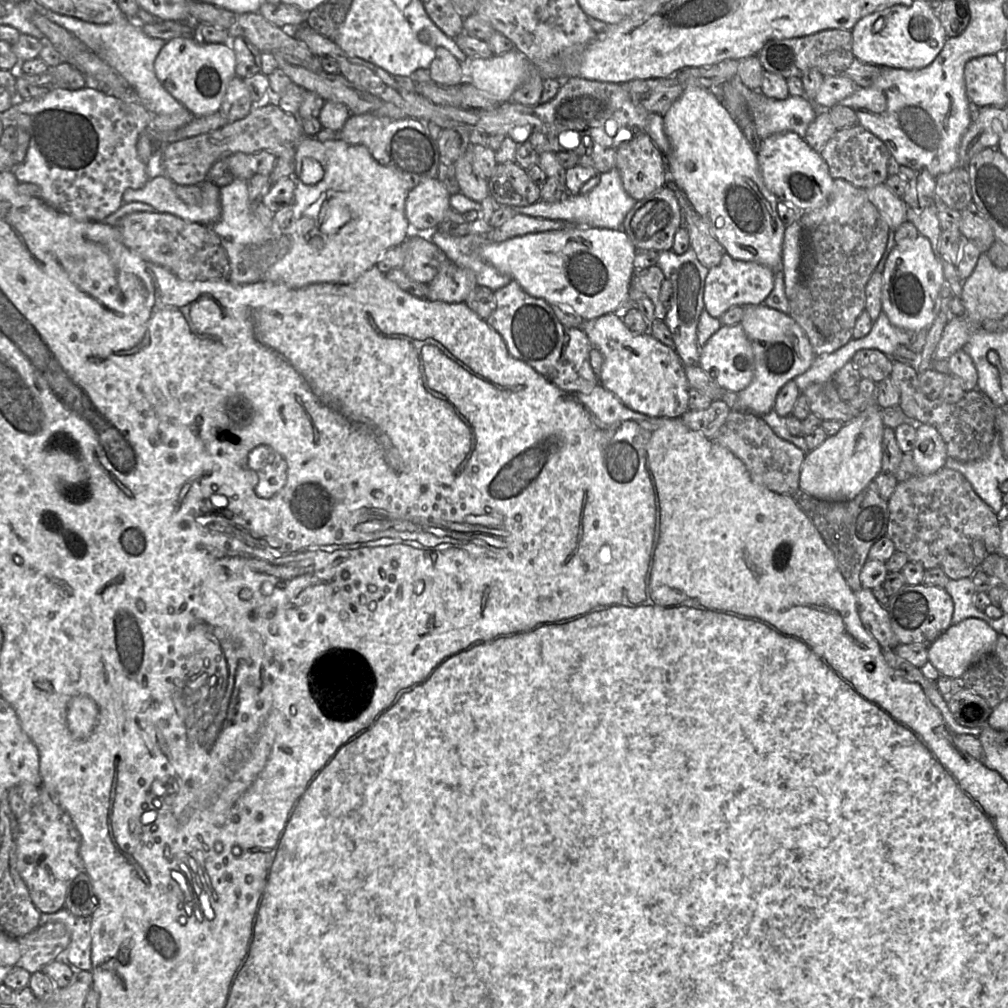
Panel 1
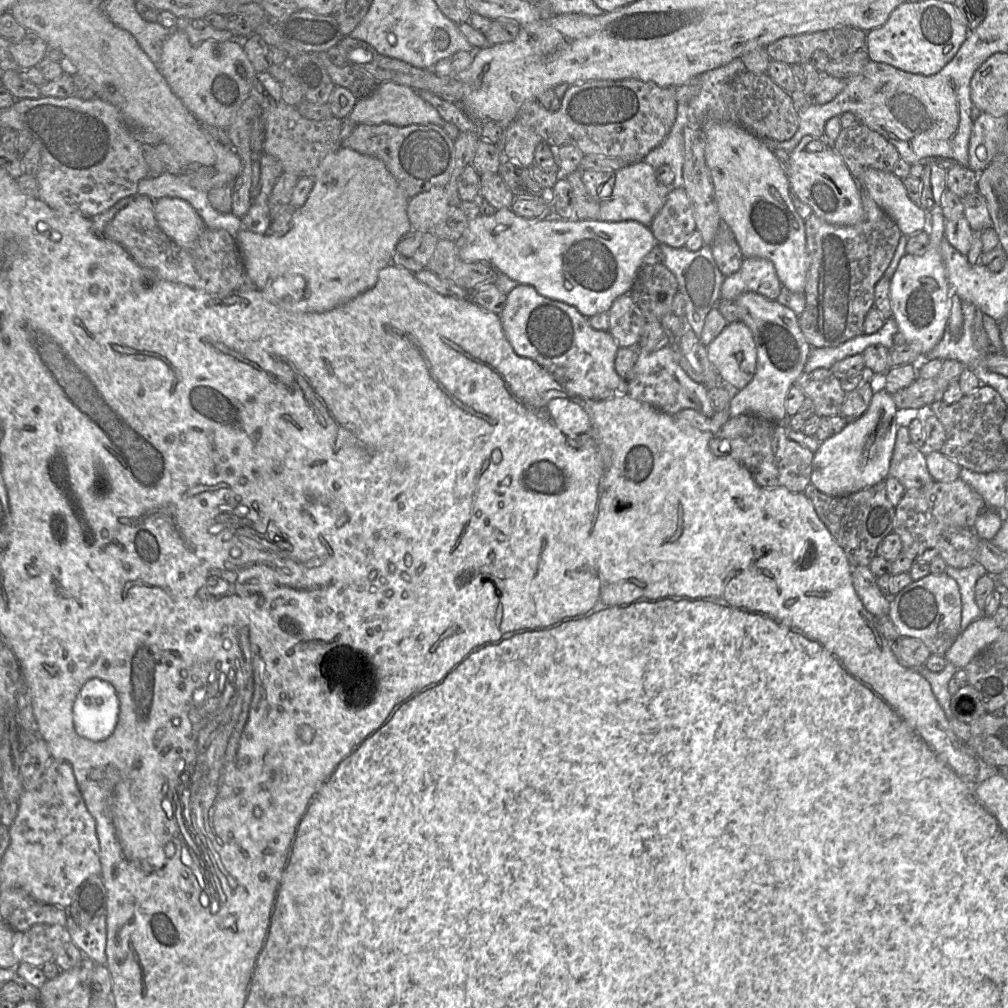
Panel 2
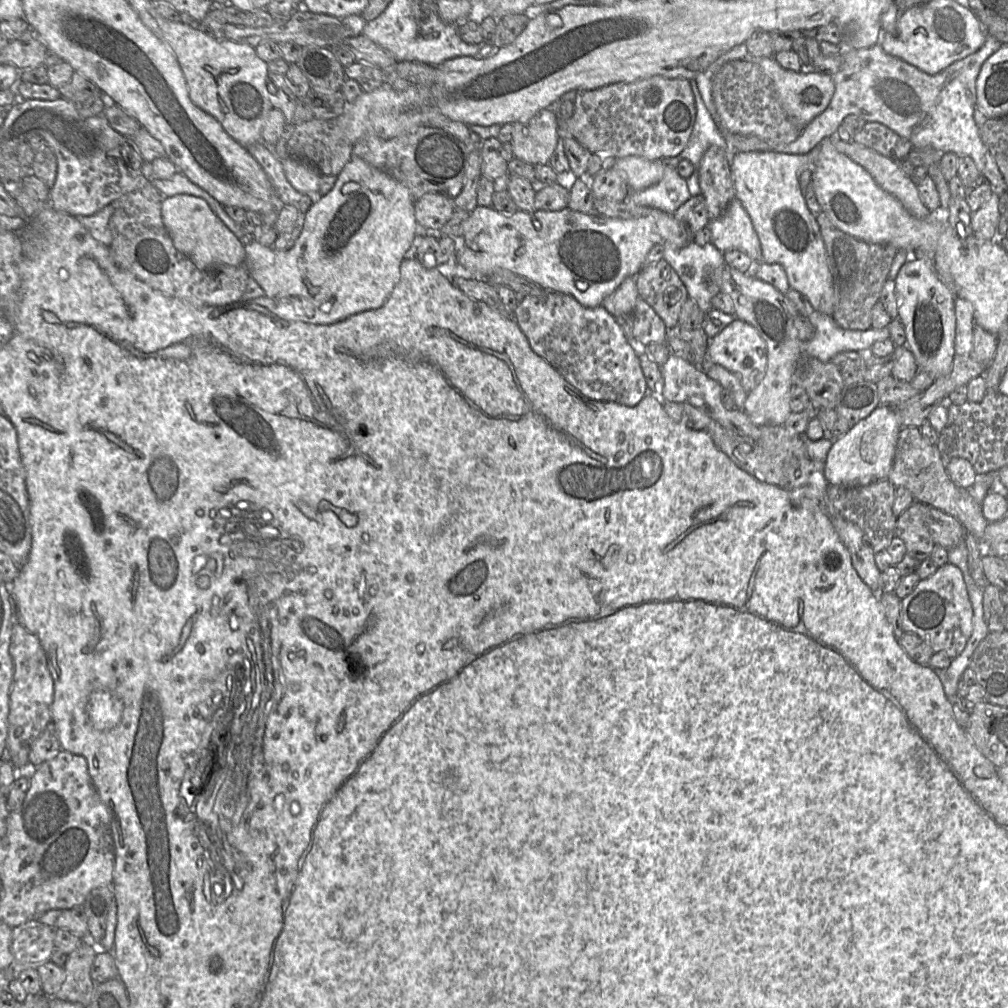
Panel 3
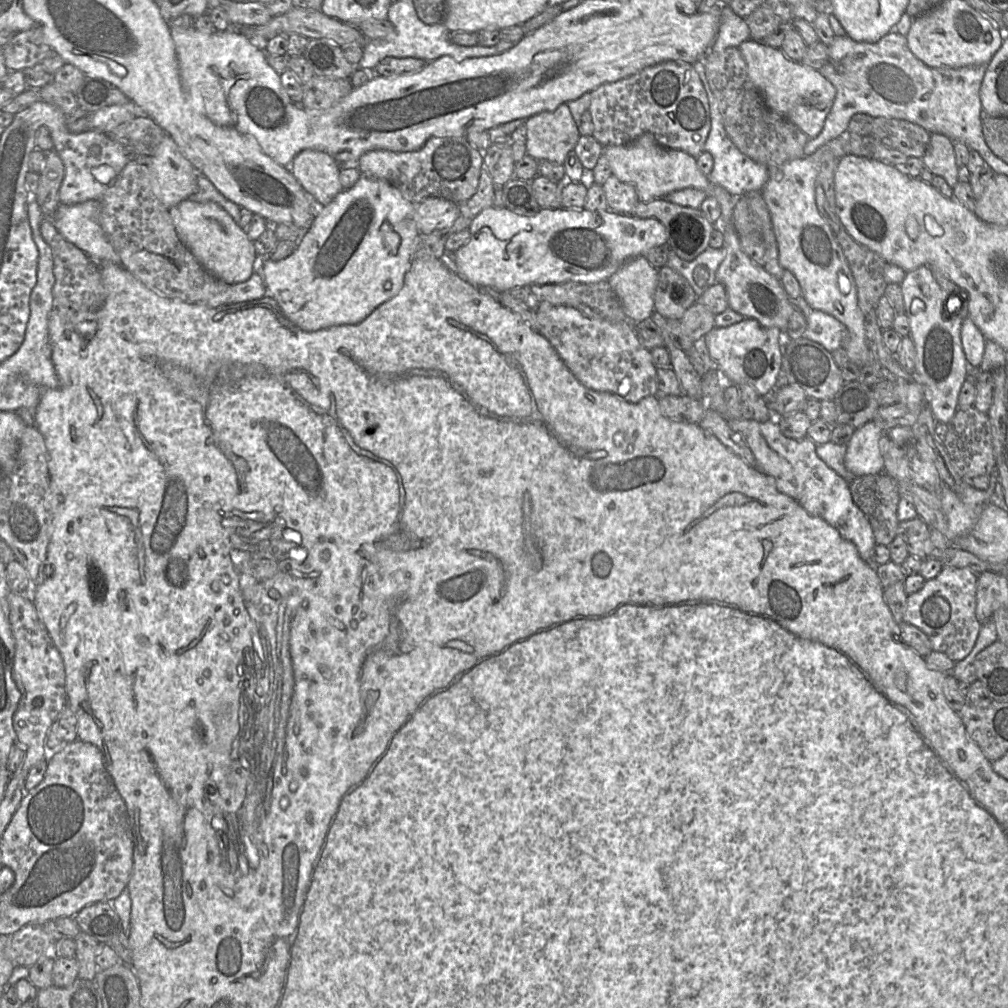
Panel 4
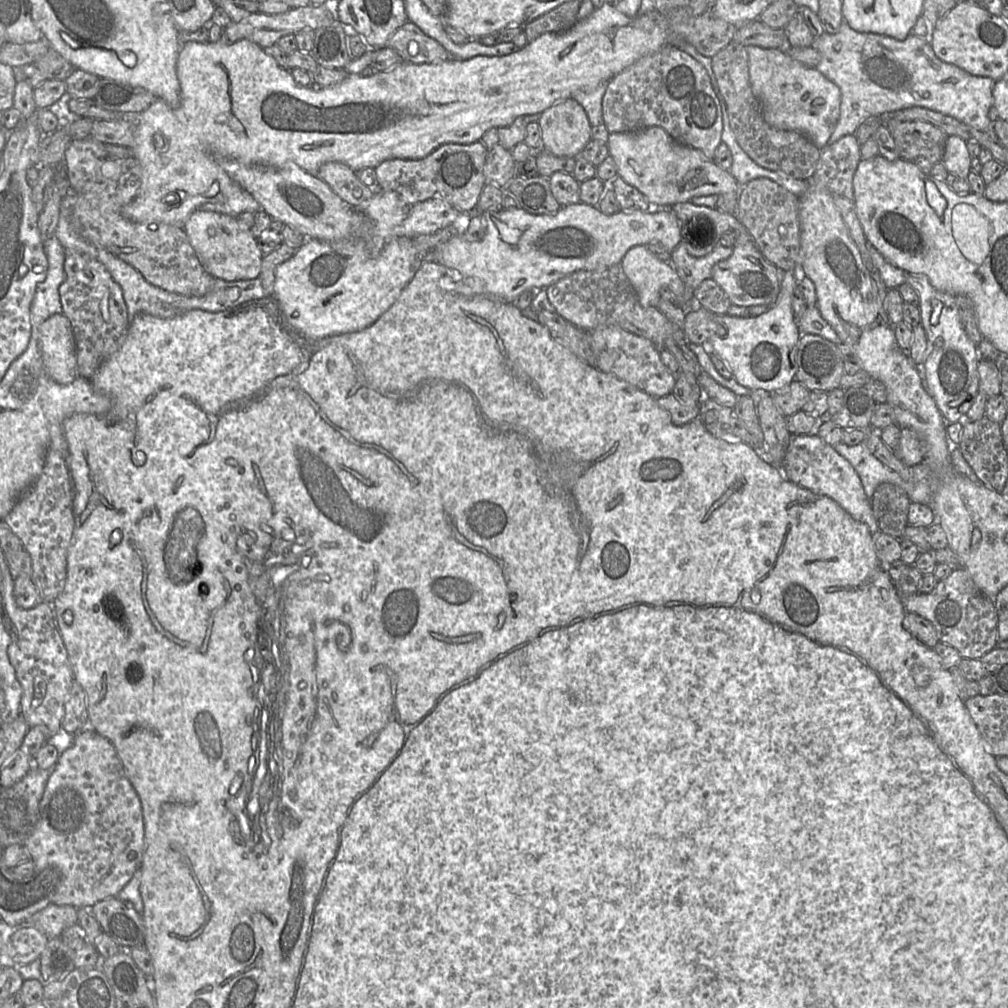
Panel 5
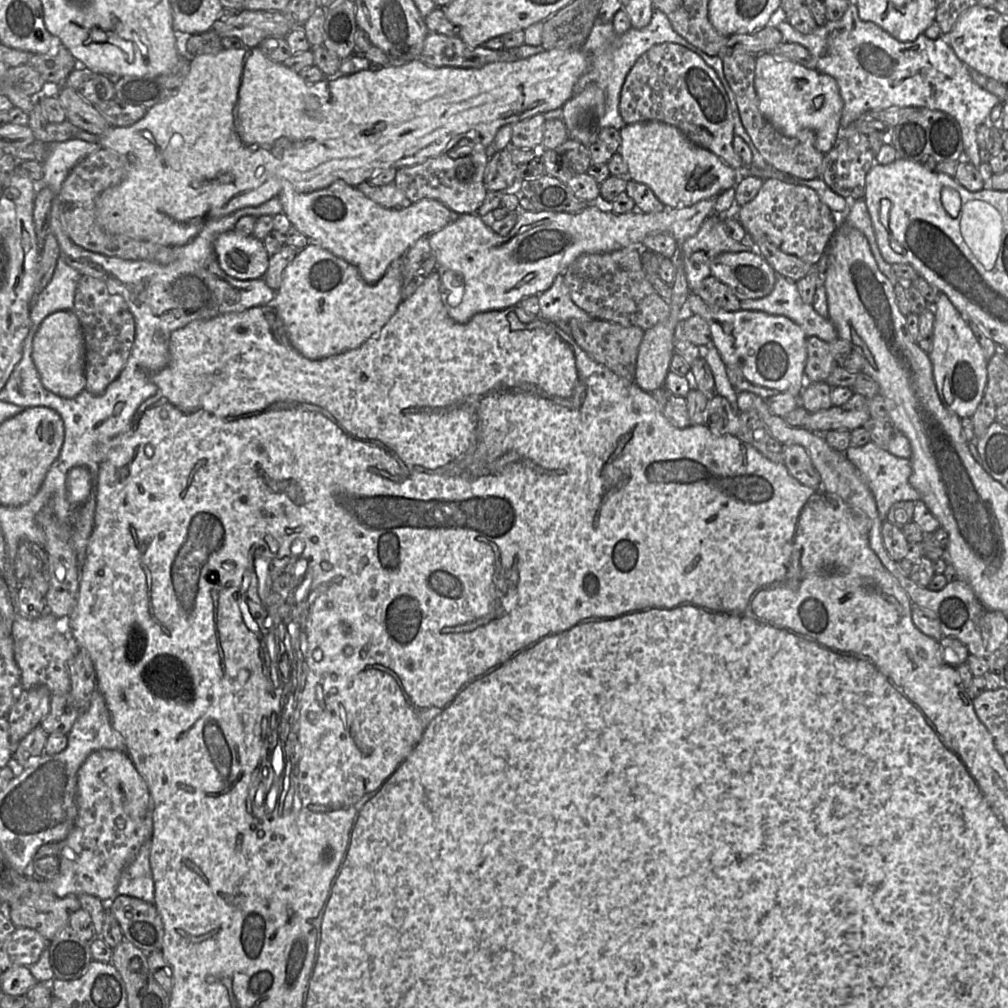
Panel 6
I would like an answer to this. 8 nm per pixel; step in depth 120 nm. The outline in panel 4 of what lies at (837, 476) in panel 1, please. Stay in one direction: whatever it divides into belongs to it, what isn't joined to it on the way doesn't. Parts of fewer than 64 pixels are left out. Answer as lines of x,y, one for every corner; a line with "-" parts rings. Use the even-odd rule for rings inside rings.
875,421
856,429
846,444
845,468
856,477
884,472
879,442
886,430

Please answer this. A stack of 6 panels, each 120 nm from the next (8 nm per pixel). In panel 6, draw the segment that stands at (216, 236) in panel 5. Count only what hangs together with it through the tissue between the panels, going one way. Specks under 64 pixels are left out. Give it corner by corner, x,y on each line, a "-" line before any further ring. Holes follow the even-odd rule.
236,229
224,232
215,239
214,250
219,266
232,278
263,279
268,269
269,255
253,234
244,235

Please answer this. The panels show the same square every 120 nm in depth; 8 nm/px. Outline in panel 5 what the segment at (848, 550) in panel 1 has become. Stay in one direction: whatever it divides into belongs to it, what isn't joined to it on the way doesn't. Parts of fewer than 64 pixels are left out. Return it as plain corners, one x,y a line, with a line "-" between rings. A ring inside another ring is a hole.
881,483
870,501
879,530
901,541
909,525
910,500
906,492
892,483

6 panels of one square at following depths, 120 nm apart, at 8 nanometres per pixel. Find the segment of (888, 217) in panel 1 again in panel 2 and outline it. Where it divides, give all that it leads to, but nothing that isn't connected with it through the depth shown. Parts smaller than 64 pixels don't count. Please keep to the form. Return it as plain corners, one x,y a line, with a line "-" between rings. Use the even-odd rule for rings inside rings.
868,168
857,180
874,202
894,219
903,235
924,229
925,211
909,199
902,179
892,172

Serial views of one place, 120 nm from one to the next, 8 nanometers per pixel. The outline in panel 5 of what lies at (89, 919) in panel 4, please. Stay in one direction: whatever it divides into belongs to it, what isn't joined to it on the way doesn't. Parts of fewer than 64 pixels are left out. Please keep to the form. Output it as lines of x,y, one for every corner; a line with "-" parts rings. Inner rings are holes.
109,897
92,906
92,913
103,933
120,948
142,946
145,941
145,926
141,913
131,903

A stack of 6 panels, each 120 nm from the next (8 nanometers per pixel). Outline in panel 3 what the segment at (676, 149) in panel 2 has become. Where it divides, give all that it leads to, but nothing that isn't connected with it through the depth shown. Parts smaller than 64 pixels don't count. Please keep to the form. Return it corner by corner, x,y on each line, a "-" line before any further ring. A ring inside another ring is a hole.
695,80
690,82
696,105
696,121
690,139
684,150
678,156
662,158
660,161
664,166
675,168
680,161
688,160
697,168
706,150
715,145
730,153
731,162
733,154
737,151
729,148
727,145
698,92

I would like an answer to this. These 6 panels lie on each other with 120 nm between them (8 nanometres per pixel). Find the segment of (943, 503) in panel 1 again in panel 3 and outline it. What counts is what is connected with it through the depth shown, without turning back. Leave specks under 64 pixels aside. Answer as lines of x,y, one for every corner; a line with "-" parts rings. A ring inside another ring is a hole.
915,501
897,517
895,536
903,540
907,554
924,561
930,559
935,542
927,527
929,505

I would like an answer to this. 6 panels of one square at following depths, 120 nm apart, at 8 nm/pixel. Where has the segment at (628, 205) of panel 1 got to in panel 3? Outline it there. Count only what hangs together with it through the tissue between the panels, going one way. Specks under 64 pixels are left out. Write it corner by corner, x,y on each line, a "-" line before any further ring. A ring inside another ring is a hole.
664,167
663,177
658,183
643,190
630,191
626,200
671,214
684,204
692,196
687,180
675,168

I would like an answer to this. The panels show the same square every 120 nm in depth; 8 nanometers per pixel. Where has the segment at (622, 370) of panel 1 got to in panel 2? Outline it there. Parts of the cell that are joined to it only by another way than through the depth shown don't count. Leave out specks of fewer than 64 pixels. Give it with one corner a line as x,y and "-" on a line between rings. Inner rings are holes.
664,343
651,352
636,349
637,361
631,370
630,377
626,379
628,396
668,415
674,415
683,409
693,409
707,417
714,415
716,411
708,398
706,386
693,381
682,369
674,347

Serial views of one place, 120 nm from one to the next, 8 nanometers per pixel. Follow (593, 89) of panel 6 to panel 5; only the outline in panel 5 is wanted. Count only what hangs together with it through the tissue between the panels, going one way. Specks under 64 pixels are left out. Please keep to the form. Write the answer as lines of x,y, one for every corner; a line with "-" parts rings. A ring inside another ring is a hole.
572,97
540,114
543,149
556,156
576,157
592,139
592,125
584,108

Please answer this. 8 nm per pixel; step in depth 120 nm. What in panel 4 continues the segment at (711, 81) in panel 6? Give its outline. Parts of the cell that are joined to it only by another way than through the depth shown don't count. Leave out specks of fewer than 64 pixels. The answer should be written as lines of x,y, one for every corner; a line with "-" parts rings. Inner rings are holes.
662,62
590,93
592,137
603,147
627,144
650,132
666,148
684,151
694,158
704,152
711,129
710,109
705,88
692,64

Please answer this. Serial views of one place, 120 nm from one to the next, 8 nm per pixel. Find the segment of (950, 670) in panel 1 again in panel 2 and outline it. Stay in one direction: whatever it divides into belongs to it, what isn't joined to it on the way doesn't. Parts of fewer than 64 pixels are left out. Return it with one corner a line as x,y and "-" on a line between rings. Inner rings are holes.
981,616
959,633
955,642
944,654
947,662
963,669
981,651
1001,634
1002,627
990,616

